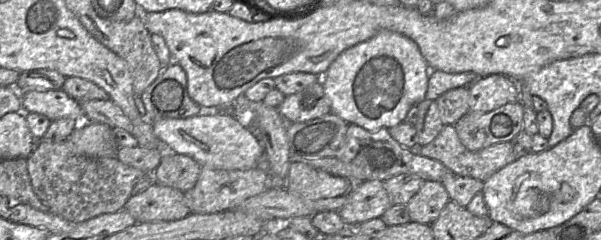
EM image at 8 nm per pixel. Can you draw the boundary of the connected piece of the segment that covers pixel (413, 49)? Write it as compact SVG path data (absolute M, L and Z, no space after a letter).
M383 29L339 54L322 76L322 86L332 113L348 124L376 131L405 122L409 109L425 99L429 73L413 40Z

